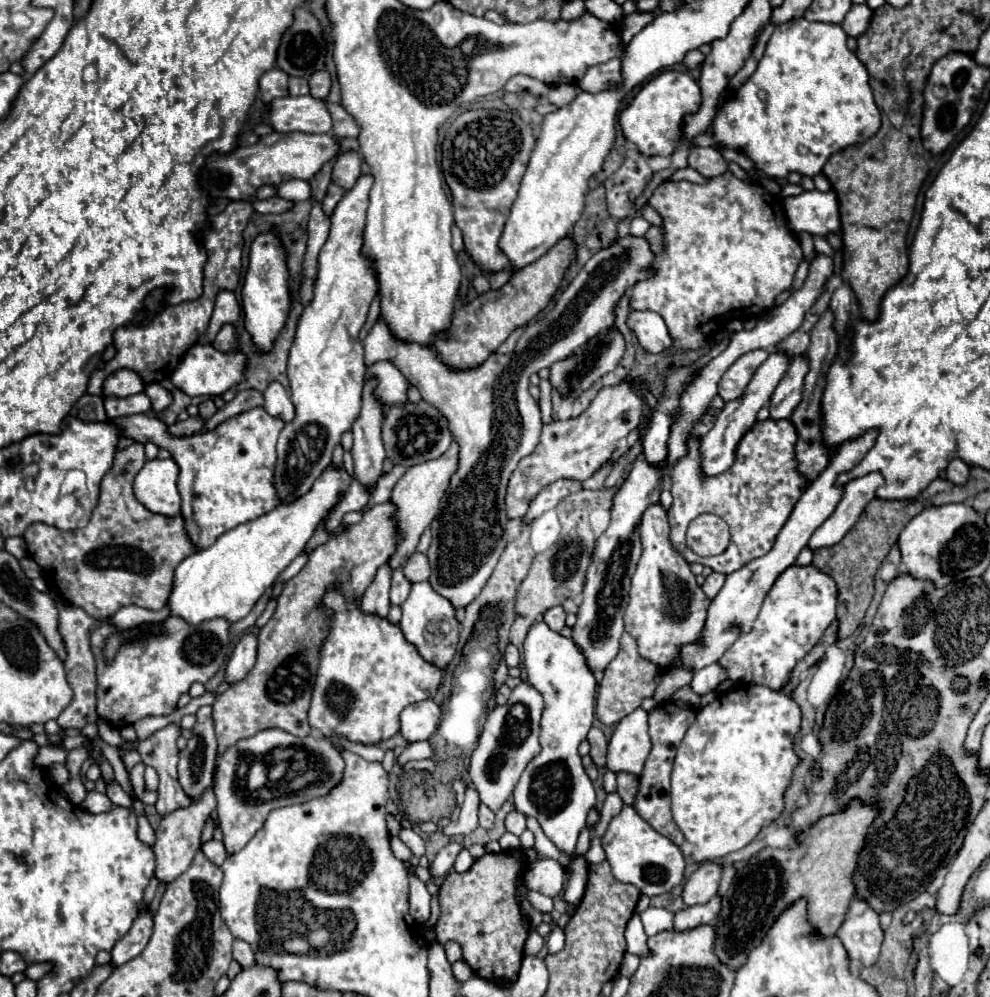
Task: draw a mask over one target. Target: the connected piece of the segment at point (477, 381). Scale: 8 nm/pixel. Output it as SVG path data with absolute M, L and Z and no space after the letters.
M626 235L616 239L610 247L604 247L596 251L586 265L580 269L580 273L574 277L574 281L568 285L568 289L558 297L554 309L542 317L542 321L532 321L524 327L524 333L510 355L492 353L480 367L472 367L472 371L452 371L452 367L444 367L440 363L440 355L432 347L420 347L420 343L400 343L400 339L392 339L392 331L384 327L384 323L378 321L372 325L364 339L364 359L366 363L378 363L380 359L392 359L404 375L408 375L408 381L418 387L420 395L440 409L440 413L448 419L452 437L460 443L460 461L458 471L450 479L450 489L446 491L444 499L440 501L440 509L436 519L432 521L432 545L428 549L428 559L432 567L430 585L444 595L454 607L466 607L484 587L488 577L492 575L494 565L498 563L502 551L508 545L506 535L506 509L504 509L504 495L506 485L516 469L518 461L526 455L530 455L538 443L542 419L540 419L540 407L538 403L528 397L528 377L532 373L538 373L542 367L550 367L552 363L566 359L576 347L584 345L590 337L598 335L600 331L608 329L616 319L616 303L620 297L634 287L640 279L648 279L648 275L656 273L654 255L650 249L650 243L646 237Z

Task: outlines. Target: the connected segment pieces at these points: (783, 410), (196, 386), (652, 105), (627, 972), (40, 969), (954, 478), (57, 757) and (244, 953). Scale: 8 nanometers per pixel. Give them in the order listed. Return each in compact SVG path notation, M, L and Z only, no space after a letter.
M796 355L784 375L784 379L778 383L772 399L770 399L770 417L772 419L786 419L796 409L796 403L800 403L800 395L804 393L804 375L808 373L808 357Z
M210 343L208 345L194 345L184 355L184 359L176 367L176 371L172 373L172 383L190 397L196 397L196 395L216 397L216 395L224 395L230 387L236 387L240 381L244 381L246 365L248 365L248 359L242 351L222 353L222 351L216 351Z
M662 71L650 81L646 81L640 91L630 99L630 103L620 113L620 125L624 137L632 141L638 151L646 157L652 155L672 155L680 141L680 121L682 115L694 113L700 107L700 87L698 83L680 71Z
M626 953L626 955L624 955L624 961L622 961L622 967L620 967L620 975L632 977L632 975L636 973L636 969L638 969L638 961L640 961L638 957Z
M32 963L26 971L24 971L30 979L42 979L48 973L48 963Z
M952 459L946 469L946 477L956 485L964 485L968 479L968 473L970 473L970 467L962 459Z
M40 747L40 753L36 757L36 765L40 767L50 767L52 763L62 763L66 765L66 749L62 747Z
M236 939L234 941L234 959L242 965L242 967L250 967L254 965L254 955L252 955L252 949L248 947L248 943L244 943L242 939Z

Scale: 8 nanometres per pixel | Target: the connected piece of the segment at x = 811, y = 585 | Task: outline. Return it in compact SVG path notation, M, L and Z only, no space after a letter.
M790 565L782 571L766 595L752 631L740 633L736 643L718 659L728 681L740 687L766 685L770 689L784 689L796 663L810 653L826 627L836 619L836 599L836 581L816 565Z

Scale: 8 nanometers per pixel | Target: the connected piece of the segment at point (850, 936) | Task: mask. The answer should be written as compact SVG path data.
M854 897L848 915L836 935L842 939L854 971L862 965L874 965L880 955L882 929L880 919L864 899Z

